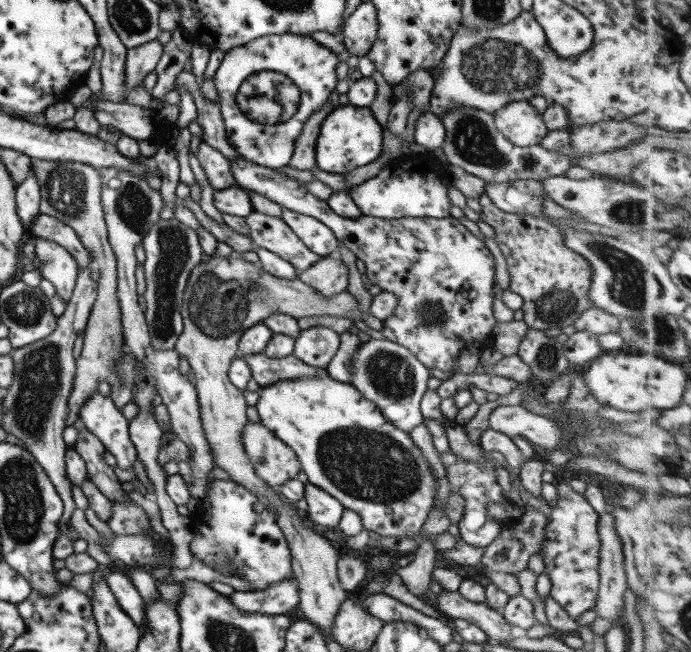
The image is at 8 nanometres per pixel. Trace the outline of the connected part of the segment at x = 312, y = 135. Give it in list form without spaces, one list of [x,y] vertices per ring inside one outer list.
[[[328,100],[328,104],[322,110],[314,112],[306,120],[301,135],[296,138],[295,150],[288,164],[290,169],[310,171],[310,168],[316,167],[316,141],[322,121],[334,108],[332,102]]]

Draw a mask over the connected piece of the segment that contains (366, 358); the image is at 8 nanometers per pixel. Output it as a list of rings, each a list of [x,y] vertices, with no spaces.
[[[368,339],[360,344],[356,354],[352,356],[352,380],[362,398],[373,402],[382,416],[403,432],[410,433],[424,418],[421,414],[421,401],[427,391],[430,371],[416,355],[401,344],[388,339],[378,341]]]

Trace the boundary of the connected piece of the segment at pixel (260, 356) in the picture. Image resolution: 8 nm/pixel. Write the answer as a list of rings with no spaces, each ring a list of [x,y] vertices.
[[[238,352],[238,358],[244,358],[246,364],[252,370],[252,376],[260,387],[266,387],[280,380],[292,380],[302,377],[322,377],[328,374],[324,368],[304,364],[293,354],[284,358],[270,358],[263,352],[256,354],[244,354]]]

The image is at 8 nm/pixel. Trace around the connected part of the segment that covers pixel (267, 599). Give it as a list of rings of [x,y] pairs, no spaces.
[[[290,577],[270,584],[262,590],[235,590],[228,597],[236,607],[244,611],[284,615],[284,612],[292,610],[299,604],[300,591],[296,577]]]

